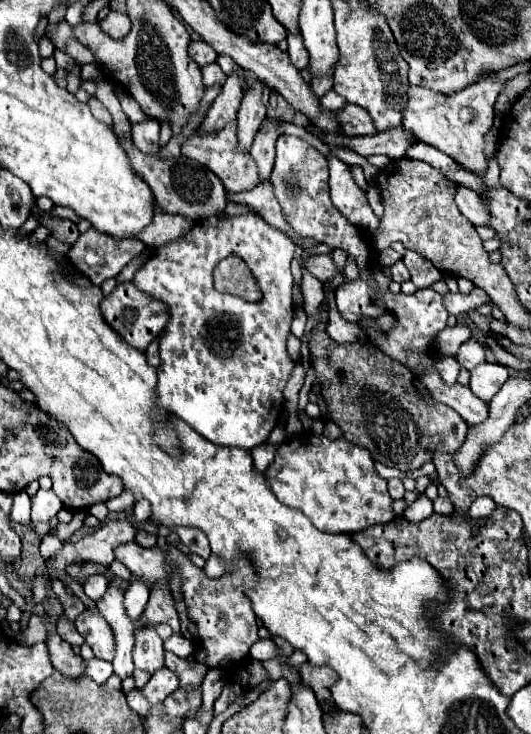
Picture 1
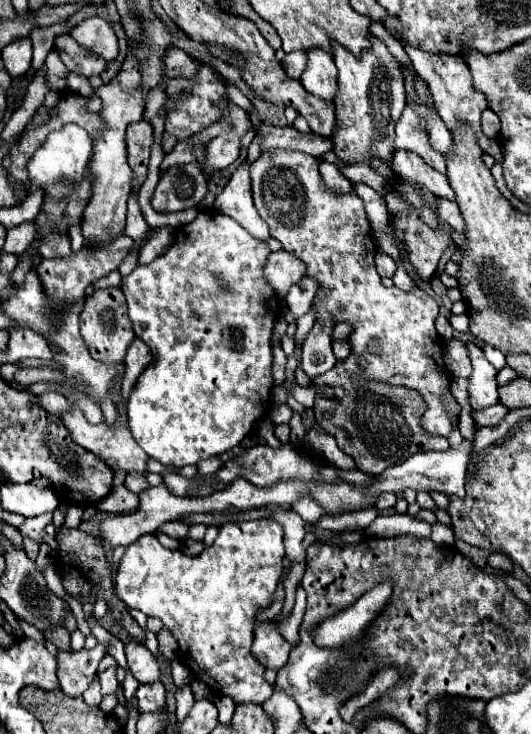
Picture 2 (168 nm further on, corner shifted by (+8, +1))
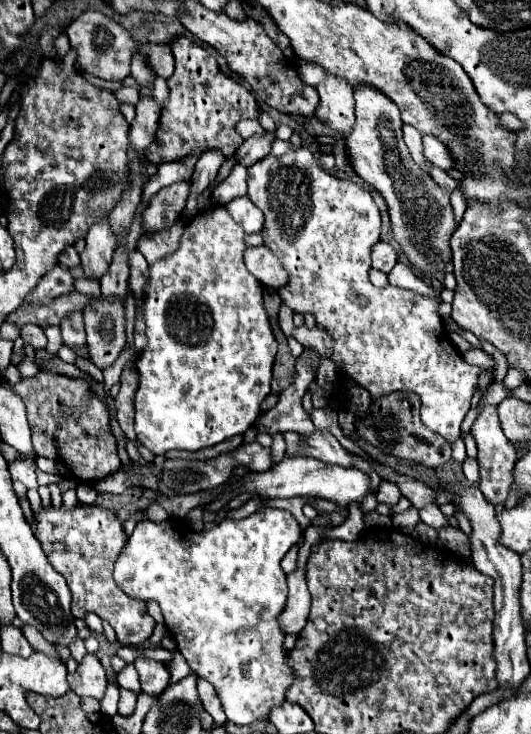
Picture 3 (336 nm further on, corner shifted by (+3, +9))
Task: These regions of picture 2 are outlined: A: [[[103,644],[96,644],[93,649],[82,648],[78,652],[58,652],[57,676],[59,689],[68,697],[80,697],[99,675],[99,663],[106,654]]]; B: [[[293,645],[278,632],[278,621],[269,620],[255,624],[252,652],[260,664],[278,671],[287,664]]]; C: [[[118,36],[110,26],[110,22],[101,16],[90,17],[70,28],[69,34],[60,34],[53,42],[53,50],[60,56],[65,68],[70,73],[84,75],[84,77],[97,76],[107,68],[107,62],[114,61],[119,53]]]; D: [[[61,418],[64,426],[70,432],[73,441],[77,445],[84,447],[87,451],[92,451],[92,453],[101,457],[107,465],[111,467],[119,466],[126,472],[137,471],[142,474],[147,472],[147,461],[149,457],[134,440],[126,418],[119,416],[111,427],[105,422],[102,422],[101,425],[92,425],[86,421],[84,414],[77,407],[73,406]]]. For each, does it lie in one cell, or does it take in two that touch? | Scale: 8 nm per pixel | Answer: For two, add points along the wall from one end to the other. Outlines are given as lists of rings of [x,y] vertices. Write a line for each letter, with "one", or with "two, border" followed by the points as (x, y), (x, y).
A: one
B: one
C: two, border (69, 33), (85, 49), (98, 54), (107, 61)
D: one

